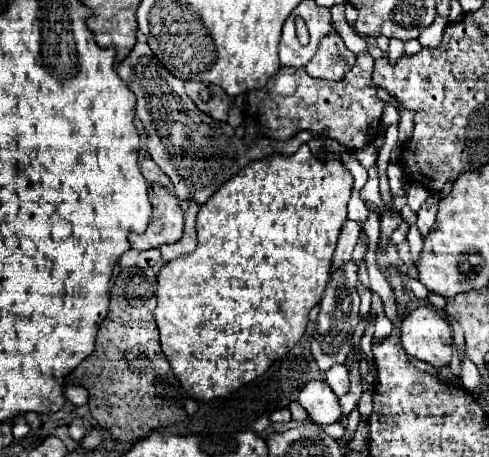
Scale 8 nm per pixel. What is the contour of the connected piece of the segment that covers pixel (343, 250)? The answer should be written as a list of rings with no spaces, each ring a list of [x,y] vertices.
[[[347,220],[343,224],[339,240],[337,240],[337,250],[333,256],[333,268],[339,268],[343,262],[351,258],[351,252],[359,240],[359,232],[361,232],[361,224],[357,220]]]

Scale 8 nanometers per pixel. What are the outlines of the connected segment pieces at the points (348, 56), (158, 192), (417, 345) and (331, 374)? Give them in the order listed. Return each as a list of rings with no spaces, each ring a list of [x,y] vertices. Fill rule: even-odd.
[[[331,30],[319,42],[319,48],[311,62],[305,66],[305,70],[315,78],[339,80],[353,68],[355,60],[357,60],[355,54],[345,46],[339,32]]]
[[[151,184],[149,200],[153,204],[153,214],[149,218],[147,230],[143,234],[129,234],[129,244],[135,250],[159,248],[163,244],[177,242],[183,234],[183,210],[175,194],[165,186]]]
[[[417,306],[401,318],[401,344],[409,356],[433,366],[451,362],[451,328],[435,308]]]
[[[335,364],[331,366],[327,372],[327,384],[331,386],[331,390],[341,398],[349,392],[349,374],[347,374],[347,368],[343,364]]]

